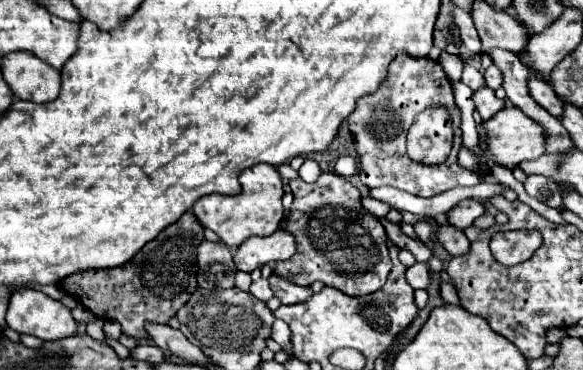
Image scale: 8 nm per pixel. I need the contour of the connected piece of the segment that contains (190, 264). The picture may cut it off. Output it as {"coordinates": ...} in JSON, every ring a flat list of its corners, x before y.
{"coordinates":[[185,212,177,222,167,226,159,236,151,242,145,244,141,252,133,256,125,266,113,268,113,270,85,270,85,274,71,274,61,282,61,288,79,298,79,302,91,310,95,316,105,318,105,320,117,320,123,326,123,334,135,338,137,342,141,338,151,338,145,330,145,322,157,322,157,324,167,324,173,316,177,316,177,310,191,298,191,294,197,290,197,248,205,240,203,226,197,220,193,212]]}

